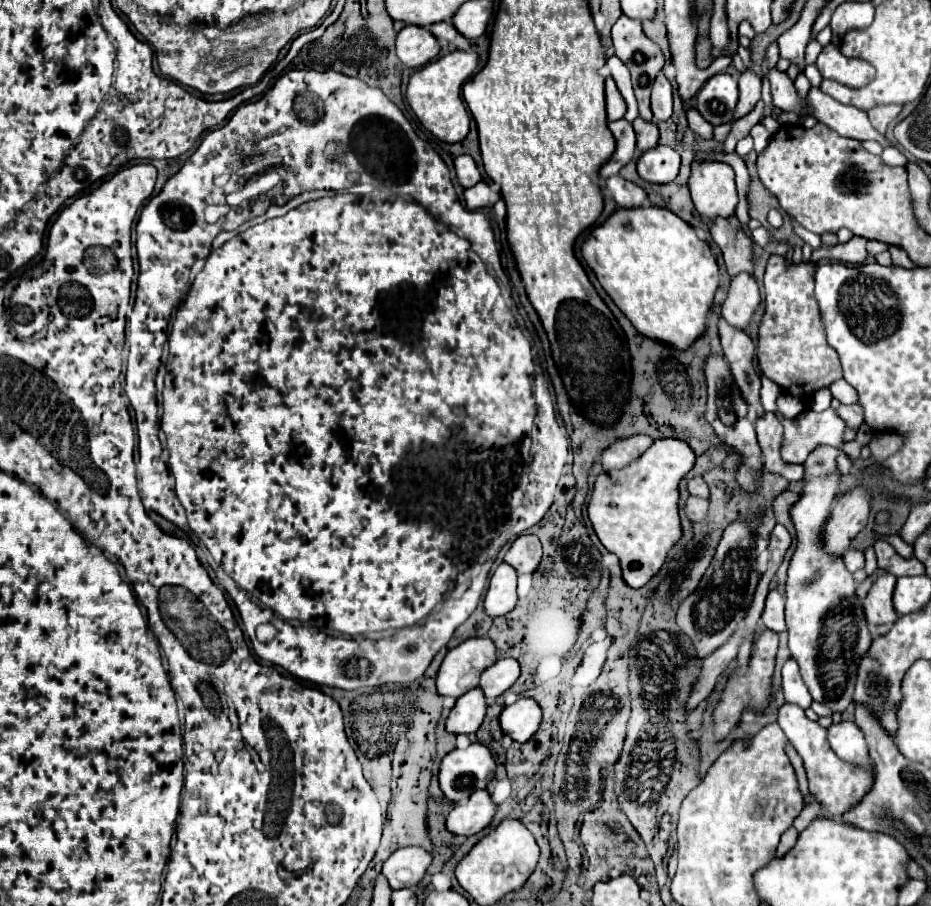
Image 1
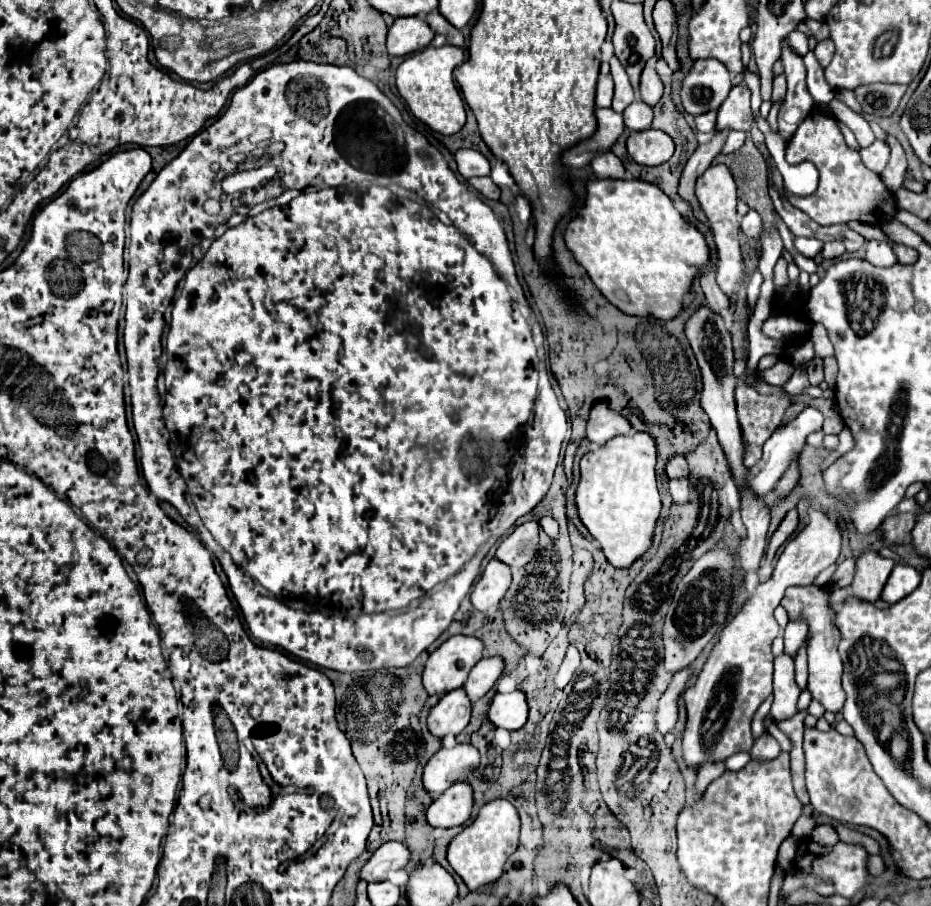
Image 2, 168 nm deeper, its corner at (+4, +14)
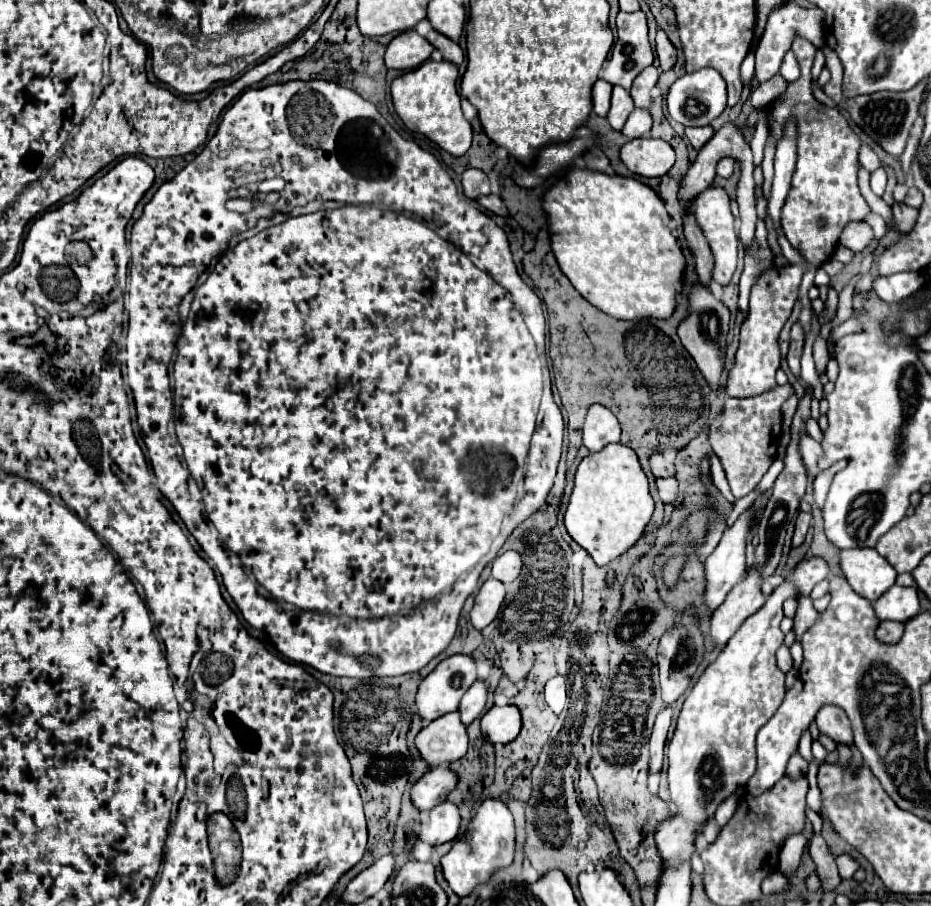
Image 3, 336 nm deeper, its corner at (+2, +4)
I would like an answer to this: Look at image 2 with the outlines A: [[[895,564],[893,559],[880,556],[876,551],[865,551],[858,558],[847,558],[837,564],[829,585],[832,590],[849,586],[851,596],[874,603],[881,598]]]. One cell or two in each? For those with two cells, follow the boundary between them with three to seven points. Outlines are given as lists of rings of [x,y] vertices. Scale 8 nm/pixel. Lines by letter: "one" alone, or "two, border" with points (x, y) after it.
A: two, border (857, 558), (855, 560), (855, 571), (849, 585)

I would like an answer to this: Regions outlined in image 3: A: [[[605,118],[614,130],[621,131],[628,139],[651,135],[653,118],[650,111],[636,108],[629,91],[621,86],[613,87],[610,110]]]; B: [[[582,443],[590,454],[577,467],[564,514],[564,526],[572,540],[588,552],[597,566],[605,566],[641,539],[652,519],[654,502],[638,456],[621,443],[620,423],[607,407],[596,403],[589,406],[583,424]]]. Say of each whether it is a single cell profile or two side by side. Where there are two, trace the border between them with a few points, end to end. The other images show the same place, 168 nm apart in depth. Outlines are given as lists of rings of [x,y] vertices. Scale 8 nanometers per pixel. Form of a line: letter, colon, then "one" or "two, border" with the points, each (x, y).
A: two, border (636, 108), (625, 119), (621, 131)
B: two, border (620, 443), (610, 442), (597, 451), (590, 453)

